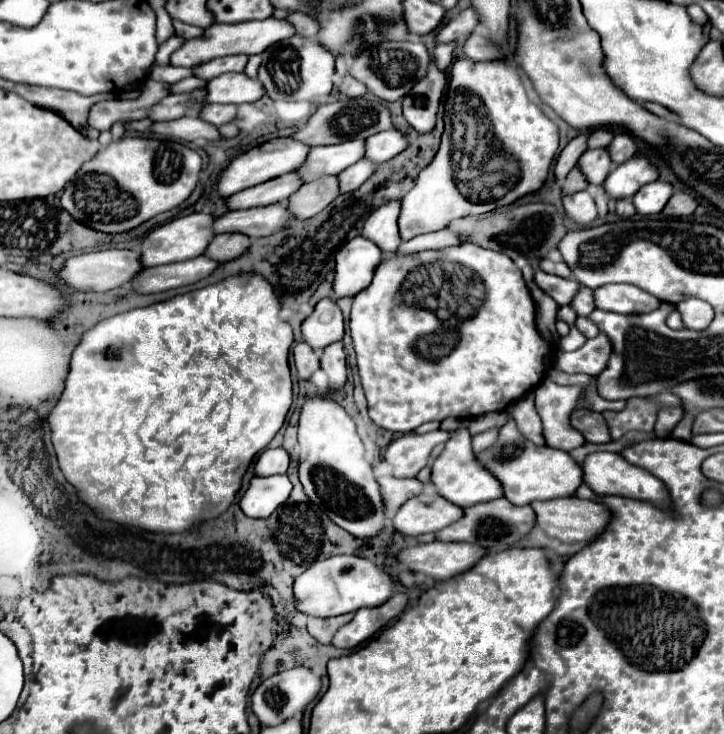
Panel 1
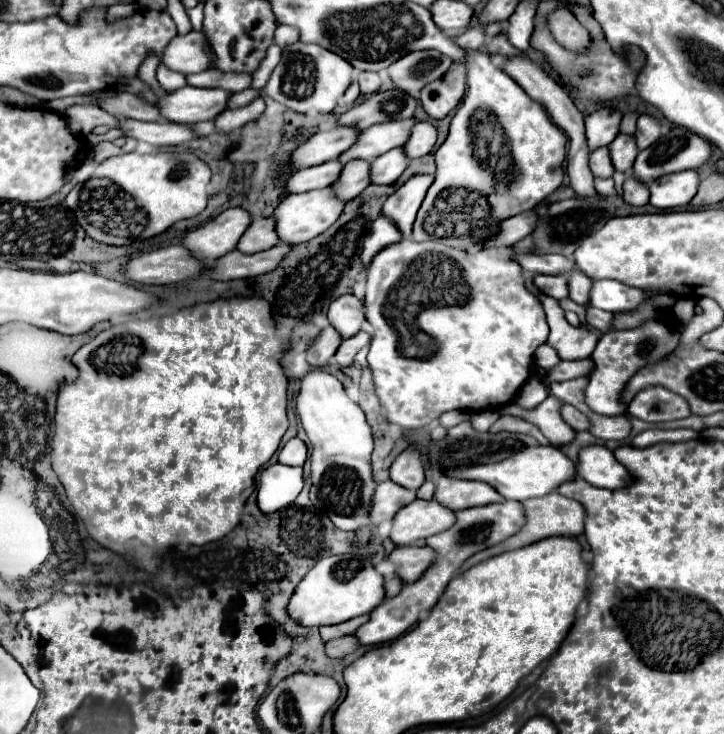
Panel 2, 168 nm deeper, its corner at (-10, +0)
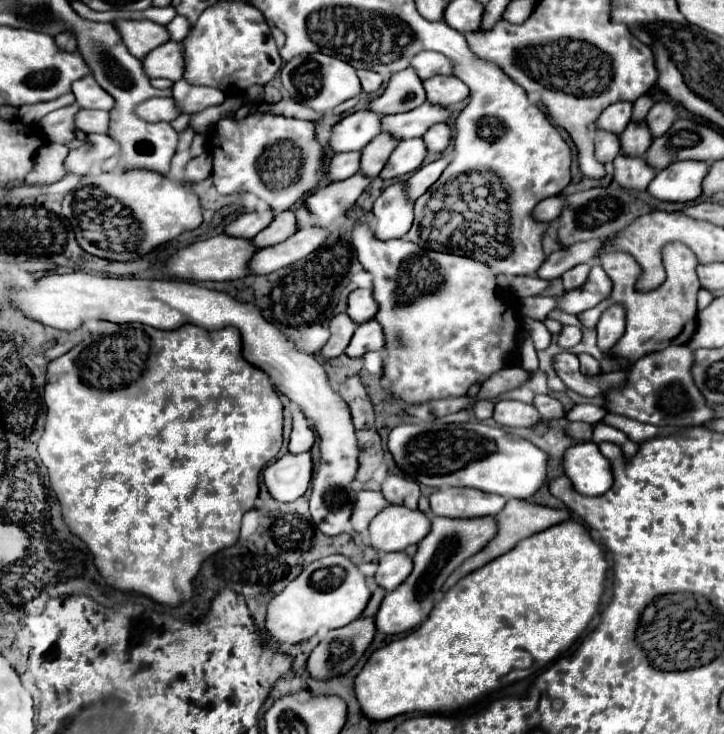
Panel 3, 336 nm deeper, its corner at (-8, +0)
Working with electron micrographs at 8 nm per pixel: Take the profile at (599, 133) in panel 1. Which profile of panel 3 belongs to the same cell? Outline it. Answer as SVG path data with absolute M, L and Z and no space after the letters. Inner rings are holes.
M642 95L636 103L634 103L634 111L632 111L632 119L638 119L638 121L642 121L646 115L648 115L648 111L650 111L650 107L654 105L656 101L654 101L654 97L650 97L650 95Z

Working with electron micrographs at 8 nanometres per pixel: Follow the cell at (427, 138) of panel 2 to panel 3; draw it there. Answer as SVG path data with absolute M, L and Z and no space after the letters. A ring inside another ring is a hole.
M442 123L442 125L434 125L430 127L430 131L424 135L426 139L426 147L428 153L442 153L448 149L450 141L452 141L452 127Z

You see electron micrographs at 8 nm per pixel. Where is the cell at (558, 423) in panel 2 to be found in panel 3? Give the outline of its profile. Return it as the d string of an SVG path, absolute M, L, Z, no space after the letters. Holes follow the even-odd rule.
M500 401L494 409L494 421L504 427L530 427L540 421L540 413L522 401Z

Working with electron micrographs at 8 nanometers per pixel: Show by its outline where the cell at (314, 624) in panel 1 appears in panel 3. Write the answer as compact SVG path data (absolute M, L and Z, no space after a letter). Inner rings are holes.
M360 617L346 627L330 631L306 661L308 675L316 681L326 681L334 675L348 673L366 653L374 635L376 625L368 617Z

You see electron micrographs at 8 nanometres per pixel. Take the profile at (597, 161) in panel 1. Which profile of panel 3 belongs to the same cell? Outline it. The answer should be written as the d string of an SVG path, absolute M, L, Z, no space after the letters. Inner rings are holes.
M632 121L626 131L620 133L620 143L622 143L622 151L626 151L626 155L644 155L648 151L648 147L652 145L654 137L646 125L646 121Z

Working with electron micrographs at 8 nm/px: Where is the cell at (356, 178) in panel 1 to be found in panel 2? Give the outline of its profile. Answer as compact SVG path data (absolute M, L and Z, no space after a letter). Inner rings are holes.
M402 147L392 149L392 151L380 155L370 165L370 183L390 185L390 183L394 183L404 173L406 167L408 167L408 159L402 153Z

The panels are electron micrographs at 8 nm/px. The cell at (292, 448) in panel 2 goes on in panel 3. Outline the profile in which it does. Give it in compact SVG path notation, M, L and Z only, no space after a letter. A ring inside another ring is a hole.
M298 411L294 413L294 429L290 435L290 453L302 453L310 451L316 441L316 431L312 423Z

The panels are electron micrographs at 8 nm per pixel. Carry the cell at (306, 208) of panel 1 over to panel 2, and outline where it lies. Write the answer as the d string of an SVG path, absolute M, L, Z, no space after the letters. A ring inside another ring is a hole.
M356 159L352 163L346 163L340 177L332 183L334 195L338 199L344 199L344 201L358 197L370 185L368 169L370 169L370 161L358 161Z

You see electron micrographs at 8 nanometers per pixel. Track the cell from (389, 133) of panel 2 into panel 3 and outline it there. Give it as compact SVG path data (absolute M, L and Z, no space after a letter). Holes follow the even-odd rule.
M422 103L414 111L400 113L400 115L386 115L382 117L382 131L390 131L390 135L398 135L398 139L422 137L432 125L446 123L452 111L448 107Z

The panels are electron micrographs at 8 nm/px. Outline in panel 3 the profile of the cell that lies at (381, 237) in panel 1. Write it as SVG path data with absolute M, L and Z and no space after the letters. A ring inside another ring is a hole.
M442 157L438 161L432 161L428 165L422 165L420 169L416 169L412 173L412 177L408 179L408 187L410 187L410 199L418 199L418 195L422 195L434 181L438 181L438 177L442 175L442 171L448 167L450 159Z

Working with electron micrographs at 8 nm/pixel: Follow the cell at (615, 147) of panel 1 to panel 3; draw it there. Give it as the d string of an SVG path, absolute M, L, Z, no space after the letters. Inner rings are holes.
M658 101L652 109L650 109L650 113L648 113L648 117L646 117L646 123L650 125L650 129L652 129L652 135L654 137L660 137L674 121L676 121L676 117L678 117L678 107L676 107L676 103L672 103L672 101Z

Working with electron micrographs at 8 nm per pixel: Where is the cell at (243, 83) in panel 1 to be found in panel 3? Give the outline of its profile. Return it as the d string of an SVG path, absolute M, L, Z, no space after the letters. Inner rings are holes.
M154 97L148 101L142 101L134 113L150 123L156 121L172 121L174 117L180 115L180 111L174 107L174 99L166 99L166 97Z

